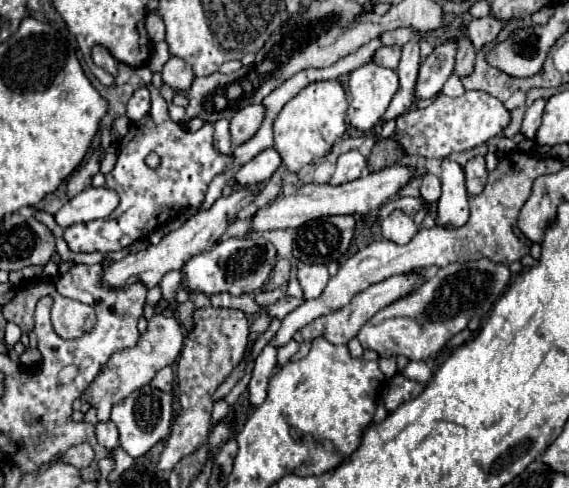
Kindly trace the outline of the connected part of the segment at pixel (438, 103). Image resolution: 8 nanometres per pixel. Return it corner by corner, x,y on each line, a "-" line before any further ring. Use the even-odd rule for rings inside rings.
465,91
461,97
437,95
425,109
411,109
397,117
395,137
407,155
421,155
427,159
443,159
451,153
473,149
497,137
511,121
505,105
485,91

